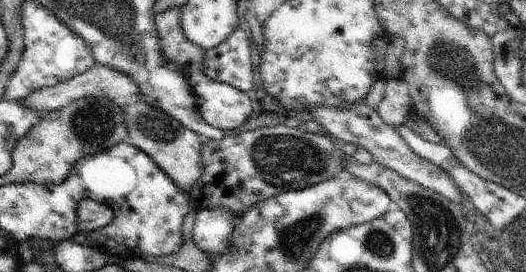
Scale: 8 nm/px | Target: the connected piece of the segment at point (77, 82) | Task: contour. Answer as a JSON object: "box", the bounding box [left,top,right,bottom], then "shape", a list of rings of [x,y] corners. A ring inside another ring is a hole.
{"box":[18,63,138,114],"shape":[[[96,63],[89,71],[76,75],[70,80],[56,83],[54,86],[47,86],[33,93],[27,97],[21,98],[18,102],[25,109],[33,110],[34,112],[41,112],[47,114],[49,112],[61,109],[71,102],[77,101],[81,98],[106,97],[107,99],[119,99],[119,97],[127,97],[127,95],[138,95],[138,85],[125,74],[120,71],[111,69],[110,67]]]}

